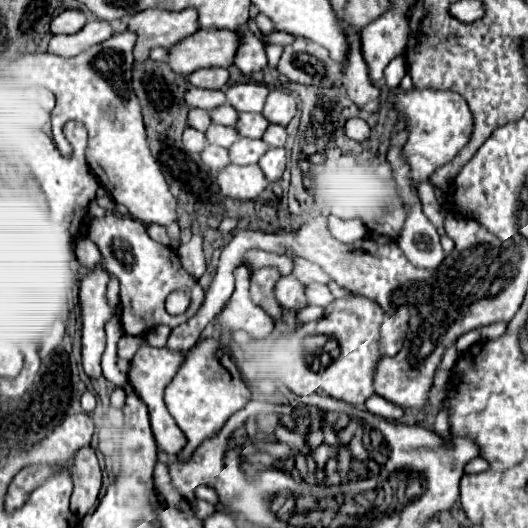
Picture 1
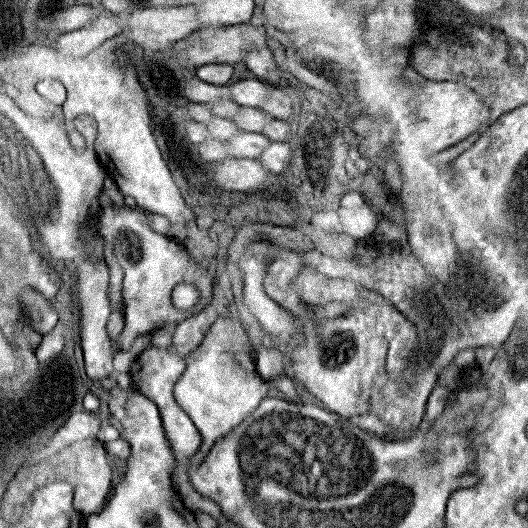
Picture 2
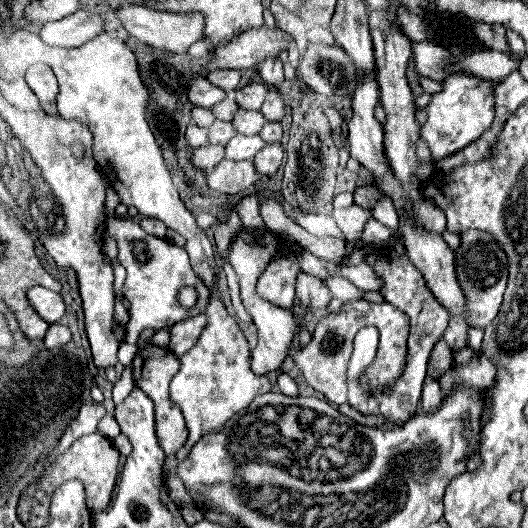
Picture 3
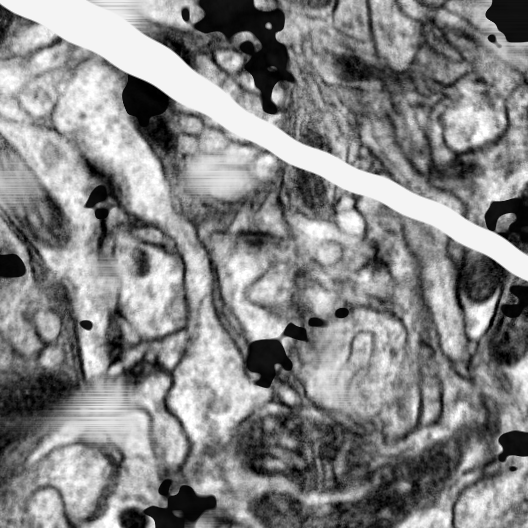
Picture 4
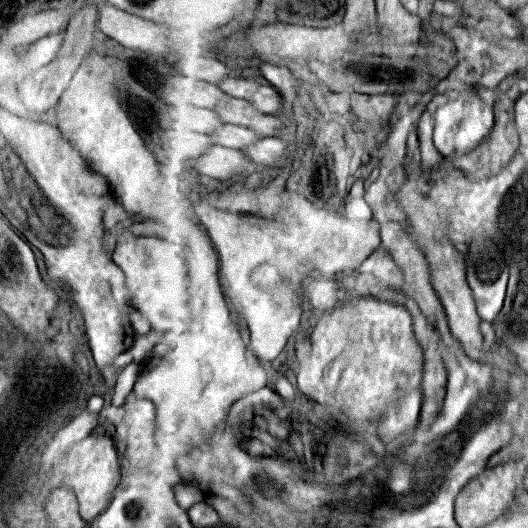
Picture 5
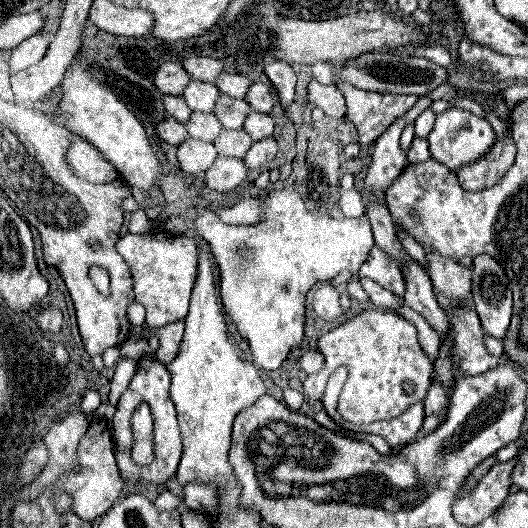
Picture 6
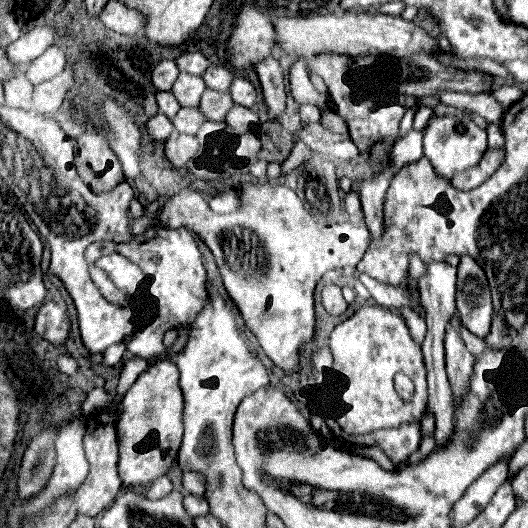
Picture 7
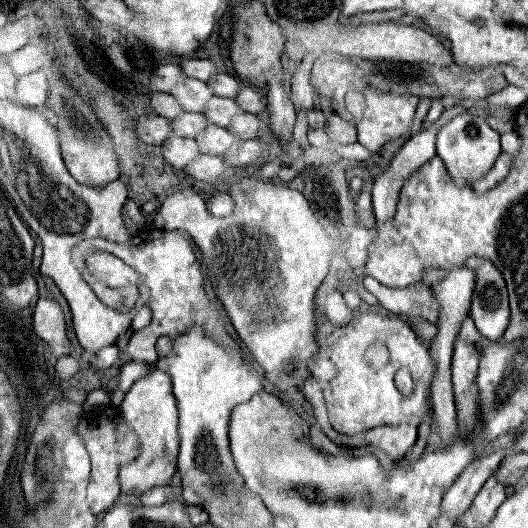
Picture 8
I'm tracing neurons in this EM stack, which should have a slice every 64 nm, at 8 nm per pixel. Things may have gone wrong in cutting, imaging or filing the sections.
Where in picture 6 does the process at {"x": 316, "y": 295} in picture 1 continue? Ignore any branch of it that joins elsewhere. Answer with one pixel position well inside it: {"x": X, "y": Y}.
{"x": 384, "y": 299}

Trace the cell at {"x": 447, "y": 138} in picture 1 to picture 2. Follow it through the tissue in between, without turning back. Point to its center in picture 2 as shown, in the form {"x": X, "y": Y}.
{"x": 451, "y": 114}

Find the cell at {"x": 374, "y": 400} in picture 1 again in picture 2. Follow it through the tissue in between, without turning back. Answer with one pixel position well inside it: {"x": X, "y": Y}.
{"x": 361, "y": 424}

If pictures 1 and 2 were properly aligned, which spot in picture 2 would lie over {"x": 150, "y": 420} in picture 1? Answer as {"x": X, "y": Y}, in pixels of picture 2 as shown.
{"x": 162, "y": 418}

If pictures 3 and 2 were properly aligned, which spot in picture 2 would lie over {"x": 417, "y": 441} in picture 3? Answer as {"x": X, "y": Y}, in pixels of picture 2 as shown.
{"x": 418, "y": 455}

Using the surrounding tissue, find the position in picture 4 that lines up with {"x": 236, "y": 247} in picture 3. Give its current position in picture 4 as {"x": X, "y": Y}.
{"x": 235, "y": 255}

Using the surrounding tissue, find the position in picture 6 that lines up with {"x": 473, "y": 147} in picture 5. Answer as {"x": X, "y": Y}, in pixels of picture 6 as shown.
{"x": 470, "y": 155}

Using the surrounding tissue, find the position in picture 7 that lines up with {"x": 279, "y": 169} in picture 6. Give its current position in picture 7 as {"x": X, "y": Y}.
{"x": 272, "y": 167}

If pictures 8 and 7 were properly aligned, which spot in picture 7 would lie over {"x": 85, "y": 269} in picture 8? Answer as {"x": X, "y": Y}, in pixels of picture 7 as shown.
{"x": 92, "y": 270}

